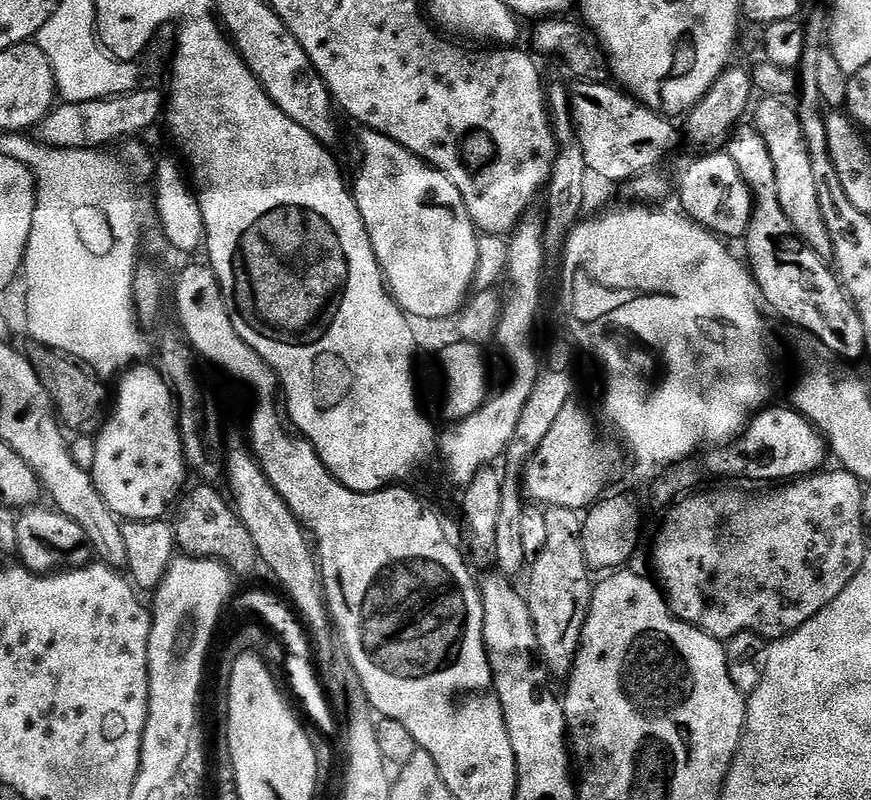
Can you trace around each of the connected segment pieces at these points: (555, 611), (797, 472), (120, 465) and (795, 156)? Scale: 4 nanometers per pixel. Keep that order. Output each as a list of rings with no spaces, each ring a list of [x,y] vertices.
[[[550,508],[544,512],[544,517],[546,546],[531,557],[526,572],[528,589],[523,589],[522,595],[530,610],[539,663],[553,677],[564,678],[571,673],[572,661],[580,649],[581,632],[590,610],[594,584],[588,581],[590,570],[580,541],[581,513],[574,508]]]
[[[765,407],[748,421],[748,427],[734,446],[716,446],[707,453],[704,468],[710,475],[736,476],[745,472],[752,480],[792,482],[819,473],[825,467],[826,442],[810,421],[795,407],[772,407]]]
[[[133,366],[123,373],[124,385],[116,400],[116,409],[110,412],[103,427],[95,437],[94,466],[92,481],[102,494],[102,502],[121,521],[162,520],[173,511],[174,505],[185,491],[184,479],[190,476],[188,464],[184,461],[184,447],[180,437],[178,405],[171,384],[163,372],[155,367]]]
[[[757,103],[755,105],[756,124],[754,123],[754,130],[762,138],[762,142],[766,144],[766,150],[770,152],[770,159],[774,162],[774,179],[778,182],[778,202],[782,204],[782,214],[786,214],[792,232],[799,236],[817,255],[821,258],[831,257],[830,234],[826,234],[826,222],[822,222],[822,210],[818,207],[818,193],[815,192],[814,187],[814,170],[810,167],[810,156],[808,148],[805,146],[799,115],[795,111],[791,112],[790,109],[783,108],[780,105],[783,103],[766,103],[770,104],[758,105],[759,103]]]

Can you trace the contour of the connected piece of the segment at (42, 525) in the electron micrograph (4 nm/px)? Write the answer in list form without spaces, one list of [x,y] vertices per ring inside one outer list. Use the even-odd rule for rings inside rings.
[[[33,506],[19,513],[17,522],[17,548],[19,563],[30,572],[51,574],[57,570],[79,568],[93,563],[94,553],[86,530],[78,522],[70,522],[61,512],[51,507]]]

